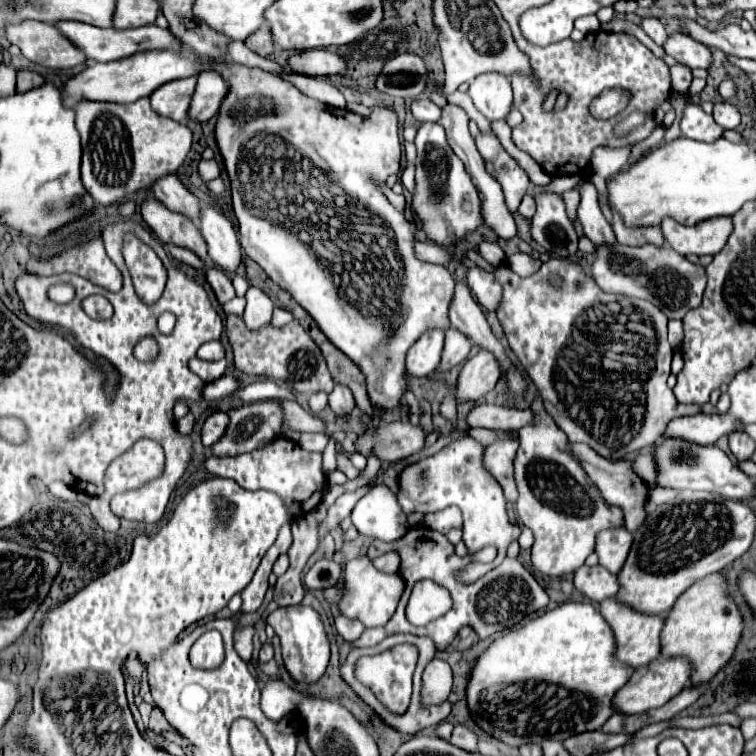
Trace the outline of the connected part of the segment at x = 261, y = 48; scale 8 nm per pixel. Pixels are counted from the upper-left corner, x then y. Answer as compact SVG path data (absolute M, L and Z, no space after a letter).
M263 24L253 36L249 36L245 44L259 56L271 56L275 50L275 44L271 40L271 28L267 28L267 24Z

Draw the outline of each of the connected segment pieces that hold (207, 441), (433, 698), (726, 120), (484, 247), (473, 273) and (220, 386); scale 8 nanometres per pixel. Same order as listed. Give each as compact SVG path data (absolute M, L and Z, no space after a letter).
M215 412L207 418L207 422L203 424L203 432L201 432L201 438L203 438L203 444L205 446L213 446L217 444L225 432L227 432L227 426L229 426L229 414L225 412Z
M433 658L425 672L423 672L423 702L425 704L439 704L447 700L451 692L451 668L445 660Z
M717 102L713 110L713 118L725 130L733 130L739 126L739 112L729 102Z
M483 240L481 244L479 244L479 254L489 262L489 264L503 264L503 260L505 260L505 252L501 250L501 246L497 244L497 242L487 242L487 240Z
M469 268L467 284L481 306L485 306L487 310L497 310L501 298L501 284L493 278L493 274L485 272L483 268Z
M223 376L223 378L215 380L215 382L209 382L209 384L205 386L205 390L203 390L203 396L205 396L205 400L211 404L211 400L219 400L219 398L235 392L237 386L239 386L239 384L237 384L237 378L233 378L233 376Z

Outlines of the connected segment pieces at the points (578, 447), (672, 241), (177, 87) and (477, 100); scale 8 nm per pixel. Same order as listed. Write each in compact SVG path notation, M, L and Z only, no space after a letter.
M569 444L573 456L577 458L577 462L581 464L581 468L587 472L587 476L591 478L591 482L601 490L601 496L605 498L607 504L617 506L623 510L623 520L625 520L625 528L629 532L635 532L641 522L645 520L645 510L643 504L647 500L647 486L643 484L643 480L631 470L631 462L611 462L599 454L595 454L593 448L589 448L587 444Z
M663 218L661 220L661 230L665 236L665 242L679 254L711 254L715 256L727 242L733 224L731 218L711 218L703 220L695 226L685 226L675 222L673 218Z
M197 76L181 78L181 80L173 80L173 82L167 82L161 88L157 88L149 96L153 110L159 112L161 116L171 118L171 120L187 122L187 110L191 108L195 80L197 80Z
M501 74L477 76L469 86L469 96L473 98L475 108L489 122L505 120L513 104L511 82L507 76L501 76Z

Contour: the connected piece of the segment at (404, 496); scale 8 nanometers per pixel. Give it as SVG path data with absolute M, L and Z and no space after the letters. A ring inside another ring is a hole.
M463 436L463 438L457 438L455 442L451 442L441 452L437 452L429 458L421 458L419 462L407 464L401 470L401 474L397 476L397 500L407 516L413 514L413 510L427 514L427 512L443 510L447 506L459 506L459 510L463 514L463 522L465 522L463 530L473 532L467 538L469 548L481 548L485 544L497 546L497 558L493 562L467 564L461 570L461 574L455 576L463 584L475 582L483 574L487 574L489 570L499 566L505 558L507 546L513 540L517 540L517 536L519 536L519 528L509 524L503 490L497 484L497 480L487 472L487 468L483 464L483 454L485 454L485 448L479 442L475 442L469 436ZM475 524L477 524L477 528L475 528Z

